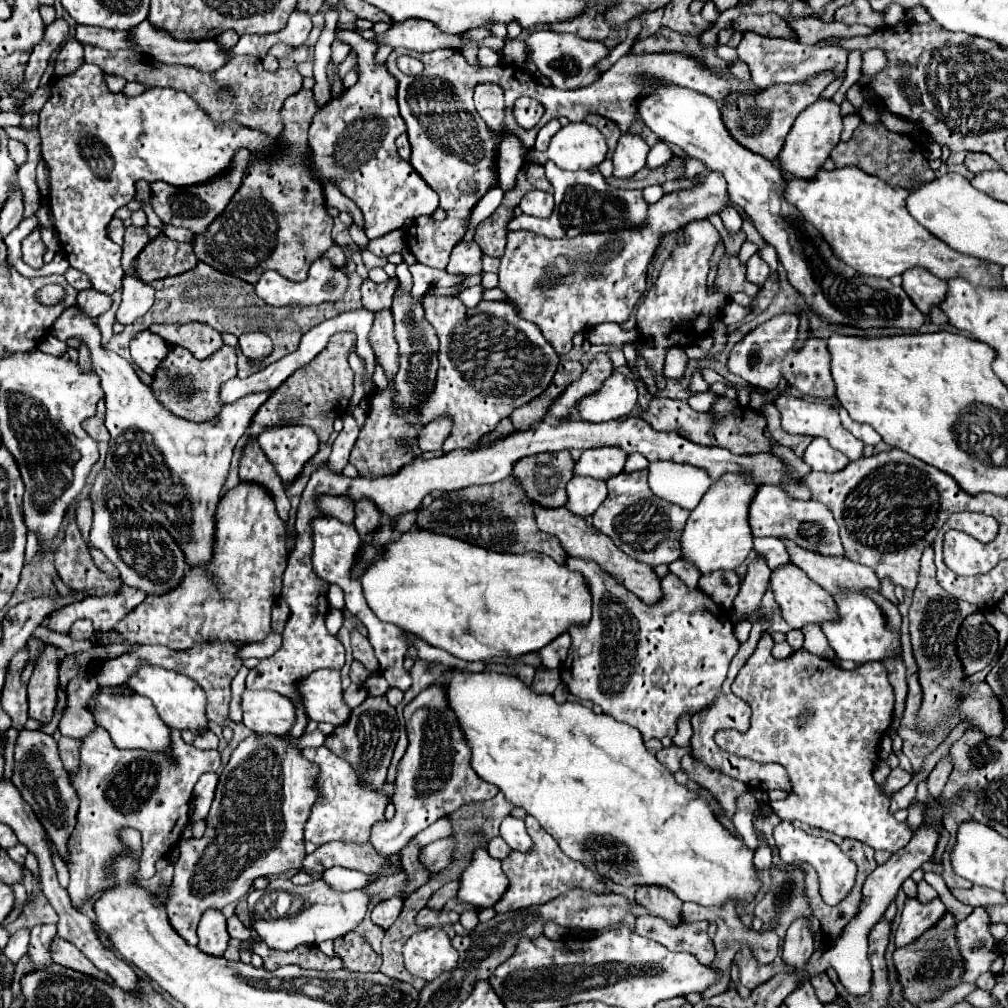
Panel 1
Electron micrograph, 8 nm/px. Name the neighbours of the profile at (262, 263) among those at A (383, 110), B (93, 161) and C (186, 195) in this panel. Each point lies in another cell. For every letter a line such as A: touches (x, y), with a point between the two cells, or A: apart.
A: touches (308, 139)
B: touches (269, 155)
C: touches (230, 200)

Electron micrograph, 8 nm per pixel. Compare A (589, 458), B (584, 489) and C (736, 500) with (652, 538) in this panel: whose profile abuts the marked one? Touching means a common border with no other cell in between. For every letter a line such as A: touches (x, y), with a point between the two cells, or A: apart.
A: touches (614, 476)
B: touches (603, 499)
C: touches (681, 533)

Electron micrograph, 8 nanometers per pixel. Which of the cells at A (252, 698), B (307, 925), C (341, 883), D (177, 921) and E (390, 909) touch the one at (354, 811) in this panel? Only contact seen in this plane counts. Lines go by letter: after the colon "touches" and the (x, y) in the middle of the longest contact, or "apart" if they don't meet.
A: apart
B: apart
C: apart
D: touches (316, 790)
E: apart

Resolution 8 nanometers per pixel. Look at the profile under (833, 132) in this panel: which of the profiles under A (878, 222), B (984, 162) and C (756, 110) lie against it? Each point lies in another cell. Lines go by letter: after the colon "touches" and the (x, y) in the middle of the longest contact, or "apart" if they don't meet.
A: touches (800, 176)
B: apart
C: touches (793, 124)

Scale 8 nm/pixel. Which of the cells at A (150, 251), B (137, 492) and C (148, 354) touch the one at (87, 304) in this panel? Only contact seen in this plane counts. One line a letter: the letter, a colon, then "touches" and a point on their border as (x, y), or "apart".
A: apart
B: touches (82, 311)
C: apart

